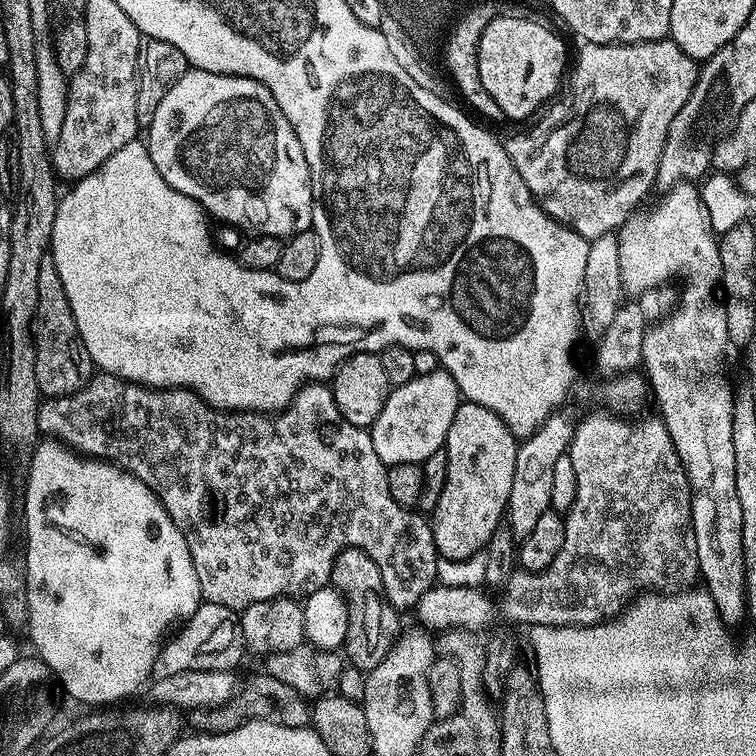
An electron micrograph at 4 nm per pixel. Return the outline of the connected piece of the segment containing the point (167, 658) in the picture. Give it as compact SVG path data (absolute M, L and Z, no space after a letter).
M201 603L197 612L190 619L183 621L180 630L176 637L173 635L163 641L152 667L153 677L170 678L170 674L182 674L182 670L232 672L239 666L240 659L246 656L239 615L226 606Z

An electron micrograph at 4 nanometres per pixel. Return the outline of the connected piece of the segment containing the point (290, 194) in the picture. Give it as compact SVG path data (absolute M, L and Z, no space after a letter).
M192 68L184 72L182 78L178 78L178 82L170 86L170 90L166 90L166 98L162 98L158 110L154 110L154 118L151 124L147 125L146 132L148 132L148 136L146 135L148 153L158 174L162 174L164 181L174 186L174 190L197 200L209 217L216 219L217 216L218 219L225 220L228 224L237 224L240 228L253 228L251 231L261 236L287 238L312 228L312 183L306 154L286 114L282 114L278 102L274 102L274 94L270 94L270 90L266 90L266 86L262 86L257 80L252 80L249 76L223 76L217 72L203 72L201 68Z

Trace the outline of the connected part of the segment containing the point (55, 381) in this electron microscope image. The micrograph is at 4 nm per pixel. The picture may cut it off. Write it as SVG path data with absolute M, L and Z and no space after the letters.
M51 255L42 258L38 273L38 306L32 325L32 337L36 343L34 374L38 378L41 397L69 396L92 379L94 365L82 342L82 334L78 334L78 322L74 322L70 298L66 298L66 286L62 286L62 278L58 278L56 263L52 261Z

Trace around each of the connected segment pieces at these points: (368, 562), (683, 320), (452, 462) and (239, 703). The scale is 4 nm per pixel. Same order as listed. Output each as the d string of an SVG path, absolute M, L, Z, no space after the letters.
M347 548L334 558L332 567L331 587L335 588L344 597L348 607L348 625L346 626L346 638L344 639L343 655L351 667L359 672L369 673L375 670L378 662L382 662L386 648L380 645L380 628L376 625L376 619L380 616L380 604L382 608L382 574L370 558L360 548Z
M676 182L667 189L668 192L653 208L636 210L629 216L628 221L618 230L620 241L618 242L618 262L622 262L622 282L624 283L625 293L641 294L649 289L655 288L657 281L663 281L664 277L677 277L679 275L684 279L684 293L682 294L682 307L680 313L676 313L665 323L653 324L644 333L644 345L642 346L642 368L646 373L647 383L650 385L650 392L656 395L656 404L660 407L658 412L659 419L664 421L670 442L678 454L678 458L684 467L684 473L688 479L688 489L692 495L692 530L694 532L694 541L697 543L697 566L699 568L699 579L704 579L703 587L714 598L718 606L720 616L725 624L735 626L746 616L746 589L744 587L744 547L742 546L742 502L738 502L738 486L734 482L734 414L732 413L732 401L734 399L733 389L728 389L728 380L720 373L720 367L724 364L724 351L730 348L728 331L726 330L726 314L724 313L723 303L718 299L716 301L716 288L721 287L722 281L722 258L720 257L720 245L718 243L717 233L713 231L711 220L708 217L707 210L700 199L701 189L692 182Z
M462 402L454 414L454 422L450 422L446 447L446 486L442 486L442 498L438 498L438 506L430 513L432 537L436 543L437 553L443 559L468 560L471 556L483 553L494 530L505 519L510 486L514 486L518 437L509 430L506 422L502 422L502 418L498 418L498 414L494 414L494 410L486 410L486 406L478 406L471 402Z
M267 674L259 675L250 677L248 685L245 688L243 685L225 704L220 704L217 708L193 711L192 724L196 727L193 729L200 734L217 736L238 730L250 720L272 720L276 724L291 728L305 727L310 720L309 701L305 700L302 694L298 694L298 690L278 682L278 678Z

